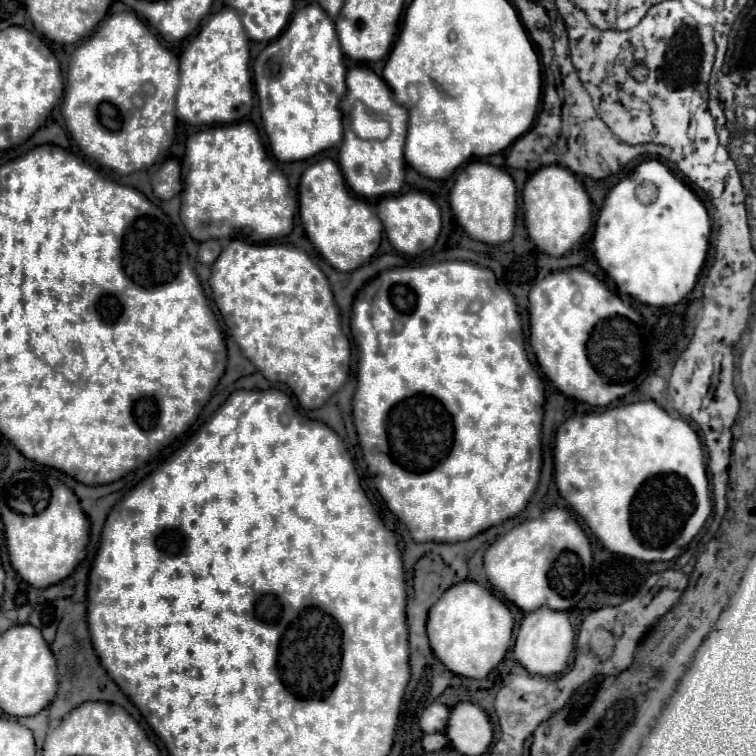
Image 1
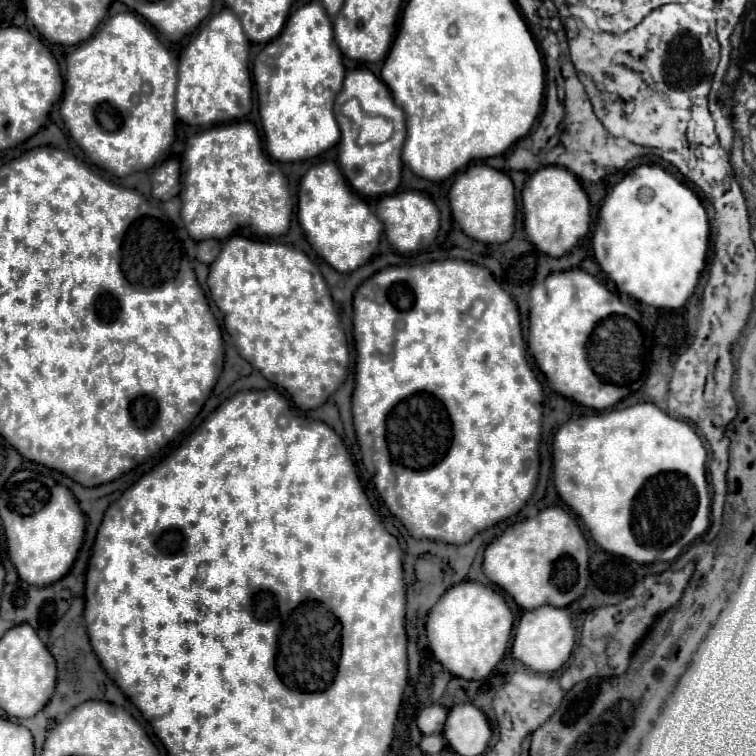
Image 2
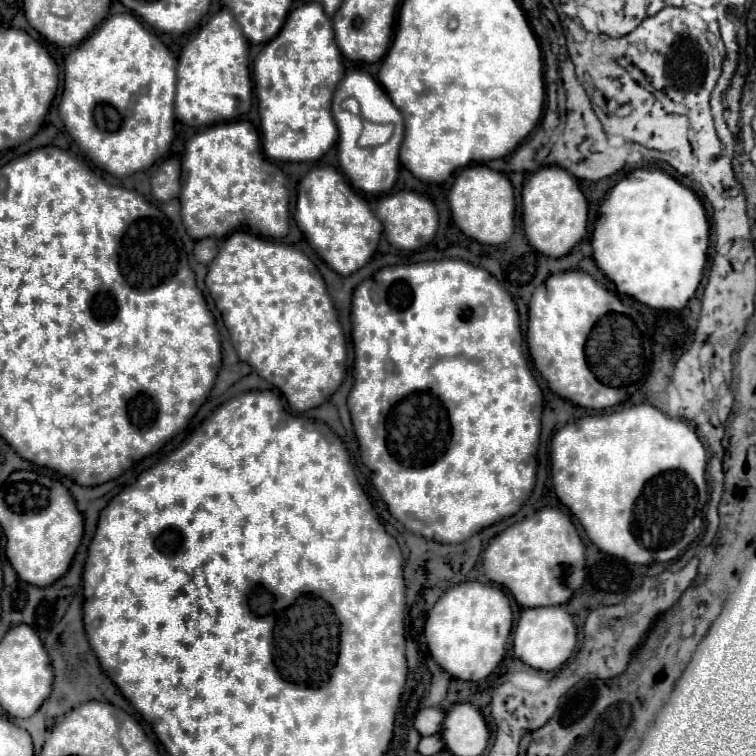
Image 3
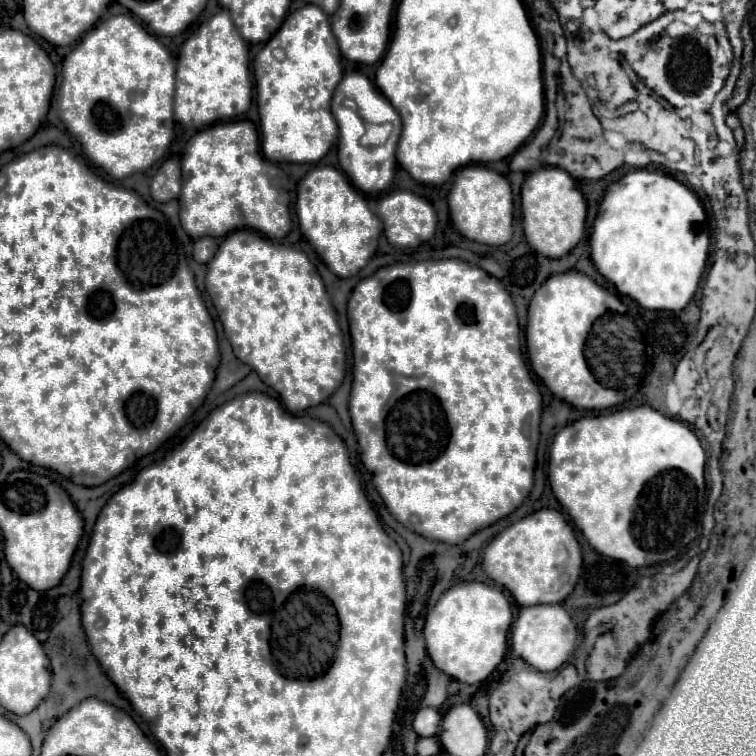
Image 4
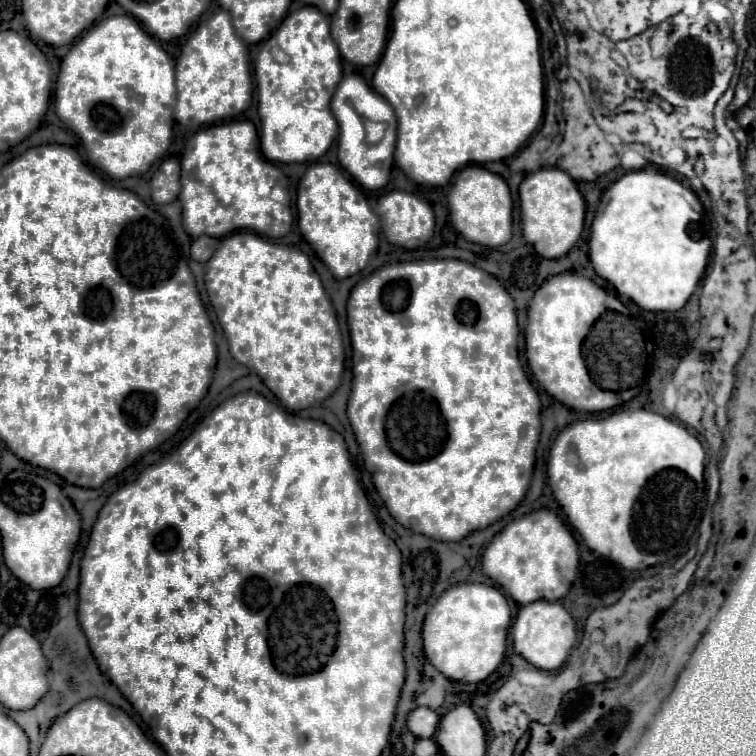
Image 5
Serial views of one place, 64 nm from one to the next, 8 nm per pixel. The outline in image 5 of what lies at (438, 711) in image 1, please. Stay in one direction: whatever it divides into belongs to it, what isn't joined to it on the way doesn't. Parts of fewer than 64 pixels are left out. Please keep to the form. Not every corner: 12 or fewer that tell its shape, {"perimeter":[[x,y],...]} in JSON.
{"perimeter":[[420,706],[406,726],[416,738],[432,738],[440,716]]}

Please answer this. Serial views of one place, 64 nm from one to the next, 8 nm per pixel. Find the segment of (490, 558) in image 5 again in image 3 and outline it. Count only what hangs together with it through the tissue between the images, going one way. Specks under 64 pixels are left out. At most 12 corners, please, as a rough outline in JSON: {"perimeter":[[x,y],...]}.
{"perimeter":[[542,508],[482,552],[484,574],[524,608],[584,584],[584,544]]}

